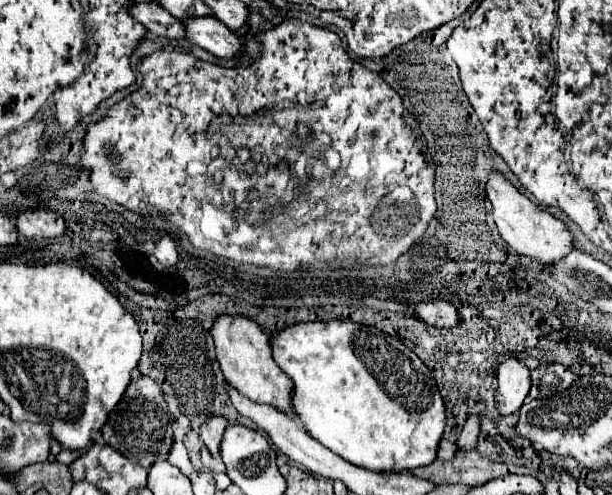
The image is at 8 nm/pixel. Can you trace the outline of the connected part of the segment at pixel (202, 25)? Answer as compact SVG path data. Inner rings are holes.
M213 16L207 18L185 18L183 26L187 30L187 40L205 48L221 60L233 60L243 54L241 38L229 30L223 22L217 22Z

